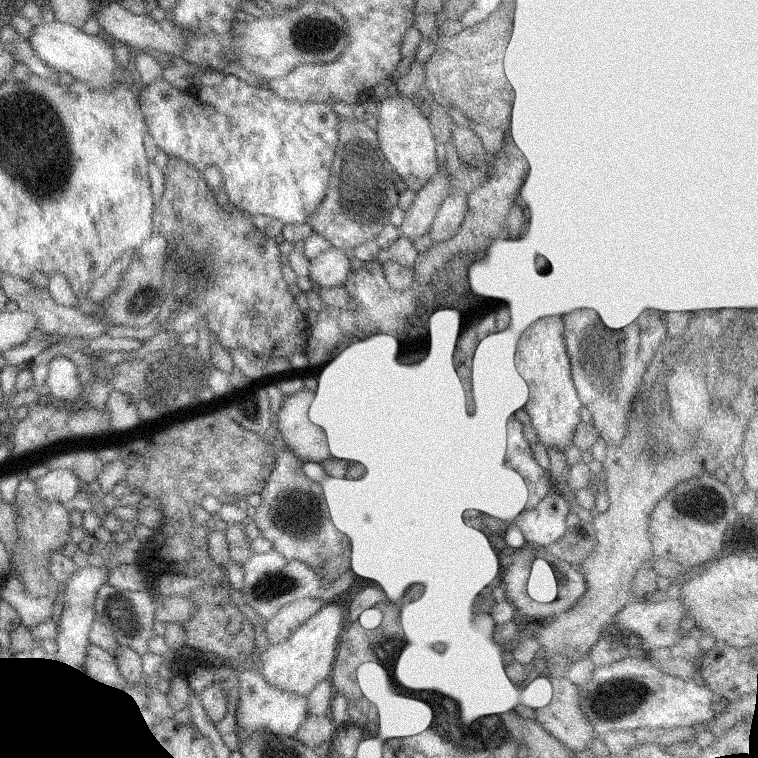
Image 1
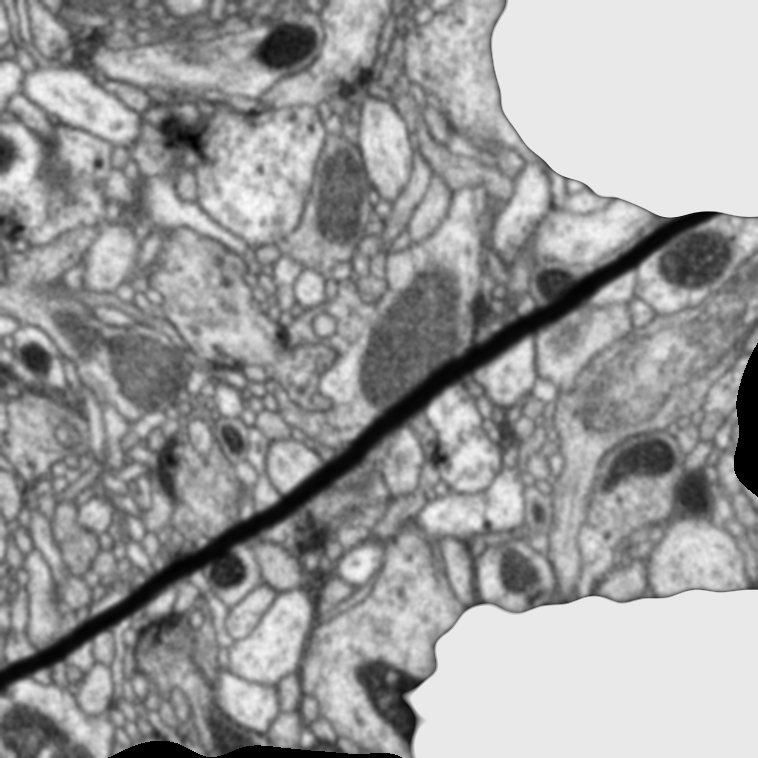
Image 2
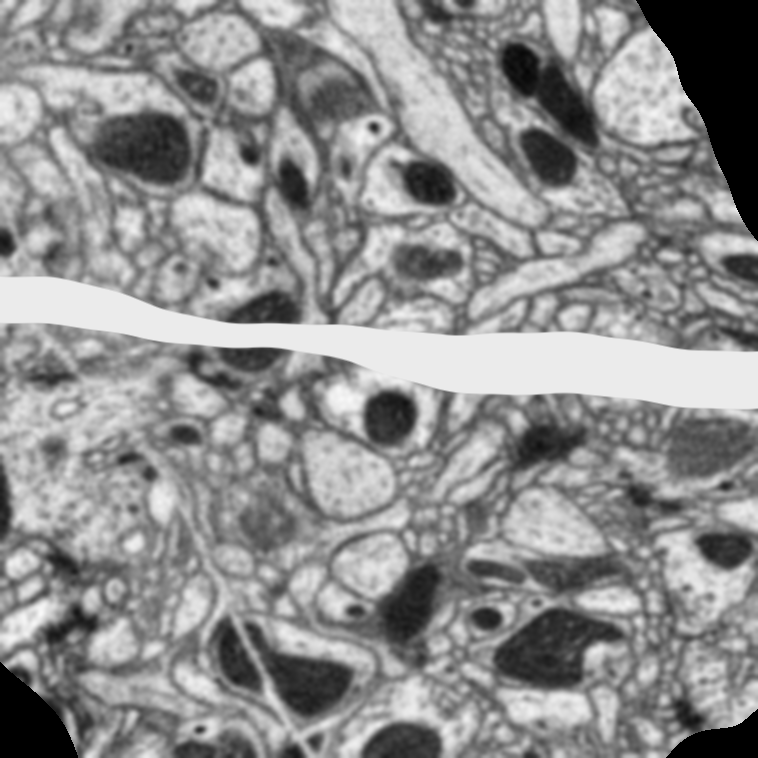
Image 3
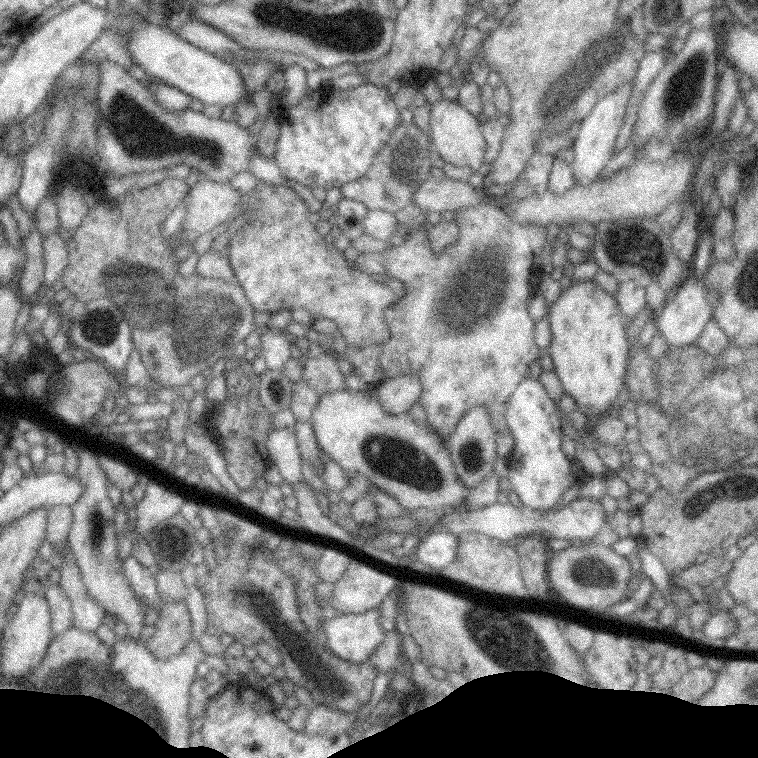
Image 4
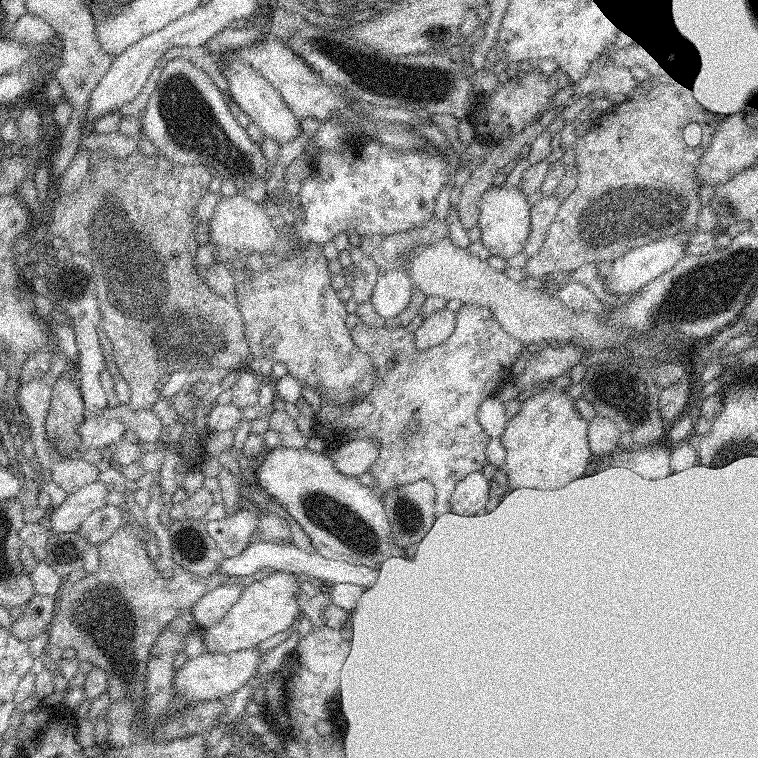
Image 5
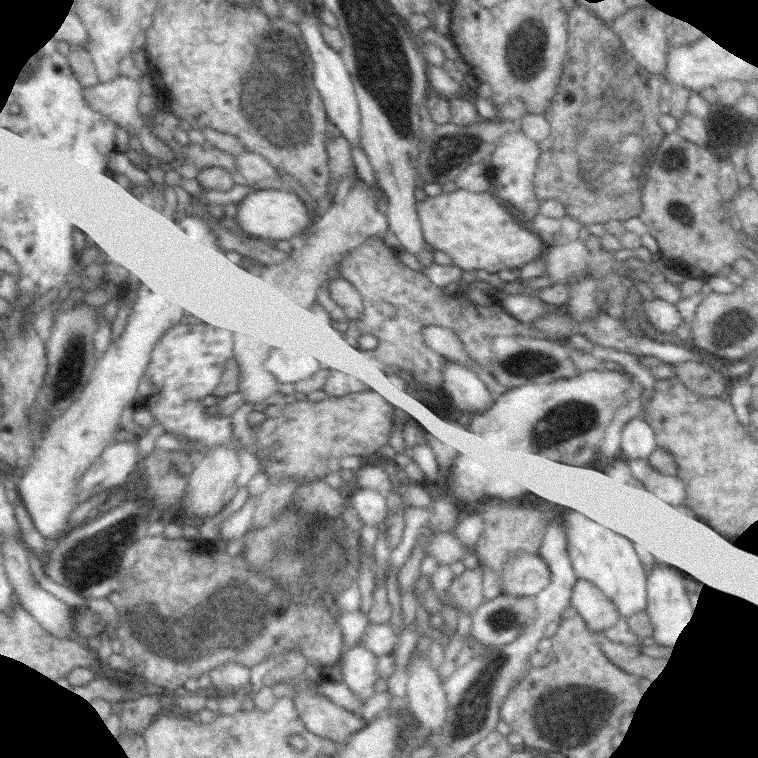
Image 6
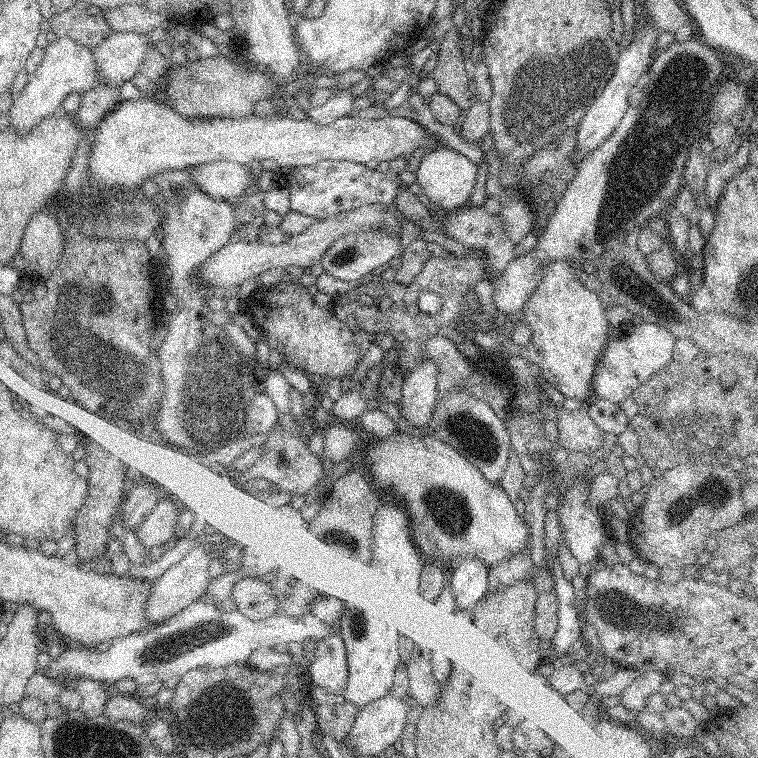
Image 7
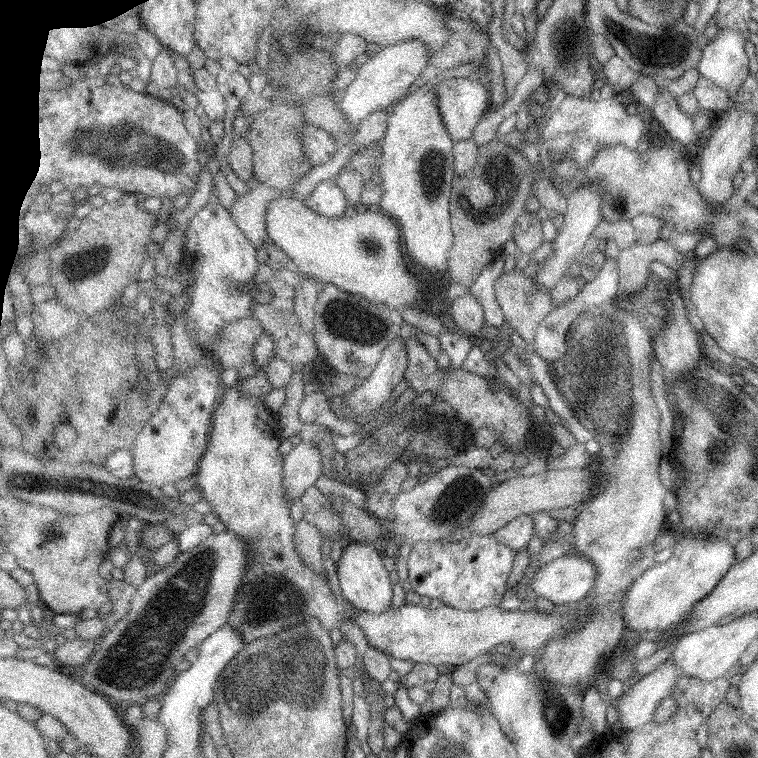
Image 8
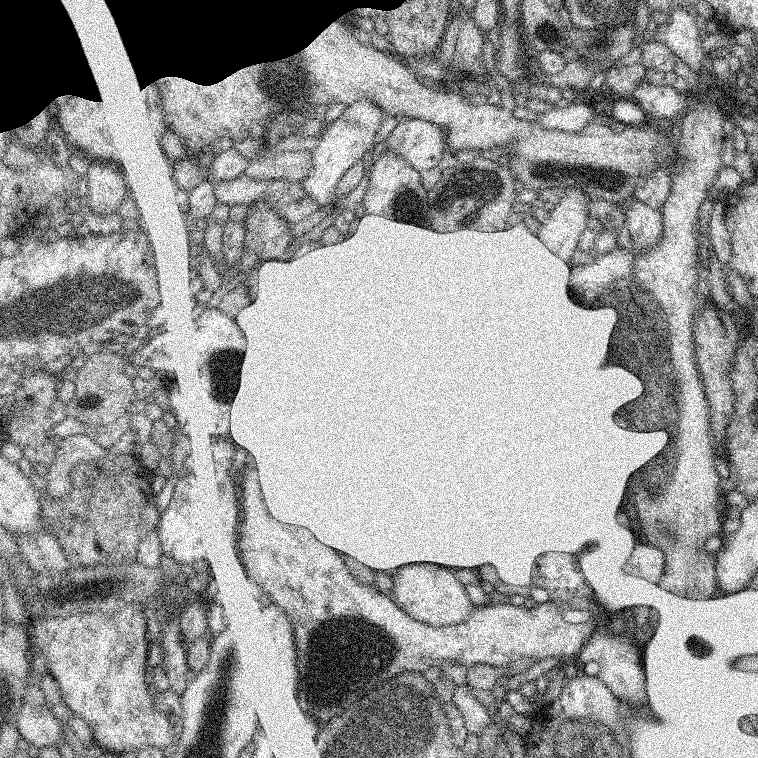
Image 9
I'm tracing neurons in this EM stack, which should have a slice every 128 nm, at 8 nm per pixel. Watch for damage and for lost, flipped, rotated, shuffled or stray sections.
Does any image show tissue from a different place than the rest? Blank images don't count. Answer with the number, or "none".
3

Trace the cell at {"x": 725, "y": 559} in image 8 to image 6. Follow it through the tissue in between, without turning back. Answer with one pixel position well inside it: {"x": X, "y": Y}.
{"x": 74, "y": 443}

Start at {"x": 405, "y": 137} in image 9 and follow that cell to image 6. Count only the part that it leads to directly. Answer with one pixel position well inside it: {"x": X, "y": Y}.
{"x": 598, "y": 612}

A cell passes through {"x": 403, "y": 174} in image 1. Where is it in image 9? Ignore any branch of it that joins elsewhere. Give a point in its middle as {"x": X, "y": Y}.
{"x": 427, "y": 589}

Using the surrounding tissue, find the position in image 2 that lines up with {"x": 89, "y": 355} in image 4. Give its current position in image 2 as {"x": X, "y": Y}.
{"x": 33, "y": 394}

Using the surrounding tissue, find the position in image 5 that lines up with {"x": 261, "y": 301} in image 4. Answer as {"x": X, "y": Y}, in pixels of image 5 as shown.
{"x": 253, "y": 339}

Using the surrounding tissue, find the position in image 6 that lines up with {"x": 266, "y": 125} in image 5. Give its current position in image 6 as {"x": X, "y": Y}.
{"x": 108, "y": 484}

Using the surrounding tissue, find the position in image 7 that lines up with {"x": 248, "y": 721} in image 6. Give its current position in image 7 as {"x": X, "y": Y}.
{"x": 47, "y": 465}

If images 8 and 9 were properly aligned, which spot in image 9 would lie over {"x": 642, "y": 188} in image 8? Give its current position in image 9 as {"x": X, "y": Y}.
{"x": 634, "y": 160}

